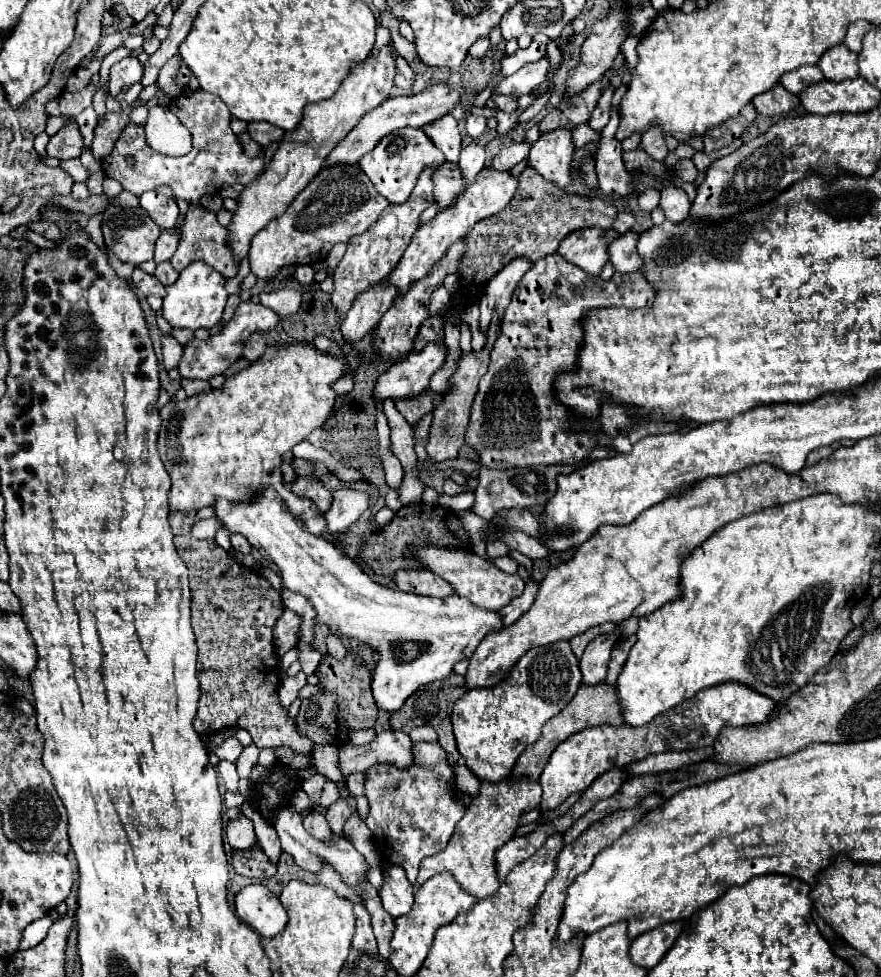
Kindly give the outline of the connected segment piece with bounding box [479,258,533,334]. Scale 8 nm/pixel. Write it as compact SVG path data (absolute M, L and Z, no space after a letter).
M515 258L513 262L505 264L483 288L483 296L481 296L481 332L487 332L487 326L491 322L493 310L499 312L499 316L503 316L505 308L511 302L513 290L517 288L517 284L521 282L521 278L525 276L525 272L531 270L531 262L527 258Z

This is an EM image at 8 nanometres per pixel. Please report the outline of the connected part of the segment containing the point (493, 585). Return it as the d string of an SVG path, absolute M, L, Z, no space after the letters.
M425 546L425 548L417 548L417 558L419 562L429 568L431 572L435 572L437 576L441 576L443 580L447 580L455 592L459 596L469 598L475 606L479 608L487 608L487 610L501 610L503 606L507 606L513 598L523 594L525 582L519 574L505 574L499 568L495 568L493 564L489 564L487 560L479 558L473 552L463 552L463 550L453 550L453 548L435 548L435 546Z

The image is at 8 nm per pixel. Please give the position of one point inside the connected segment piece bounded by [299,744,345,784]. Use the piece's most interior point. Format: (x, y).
(324, 762)

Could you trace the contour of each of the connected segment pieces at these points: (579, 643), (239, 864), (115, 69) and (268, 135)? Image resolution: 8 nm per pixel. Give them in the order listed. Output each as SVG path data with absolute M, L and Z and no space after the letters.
M613 624L597 626L597 628L593 628L593 630L589 630L589 632L581 634L581 636L577 636L577 638L573 638L573 640L571 640L571 648L573 648L575 656L577 656L577 658L581 658L581 654L583 654L583 650L585 650L585 646L589 644L589 640L591 640L591 638L595 638L597 634L601 634L601 632L609 632L609 630L613 630Z
M255 842L255 846L247 852L247 850L241 850L237 852L235 856L243 856L243 858L249 858L249 860L233 860L233 868L237 874L245 876L245 878L253 878L253 880L267 880L275 874L275 866L269 862L269 860L259 860L257 856L261 856L263 850L259 846L259 842Z
M127 56L121 62L111 66L109 94L117 98L123 88L129 88L131 84L139 82L141 78L143 78L143 64L135 56Z
M249 122L247 132L255 142L259 142L263 148L269 146L271 142L279 142L283 138L283 130L269 124L269 122Z

